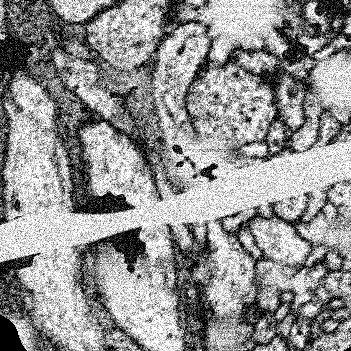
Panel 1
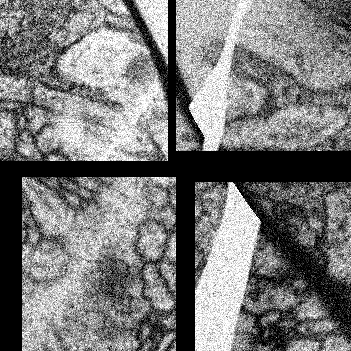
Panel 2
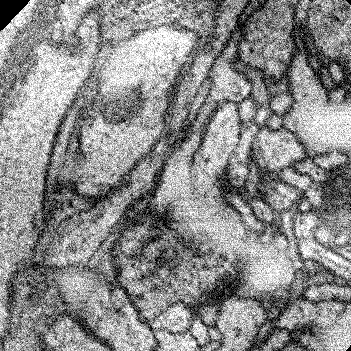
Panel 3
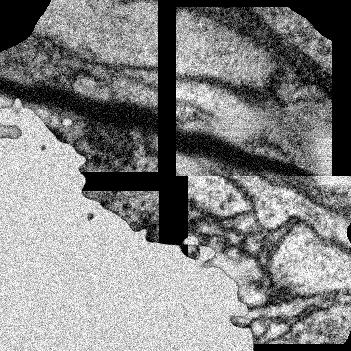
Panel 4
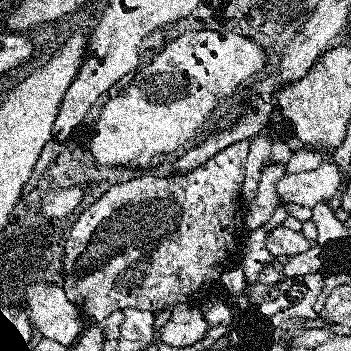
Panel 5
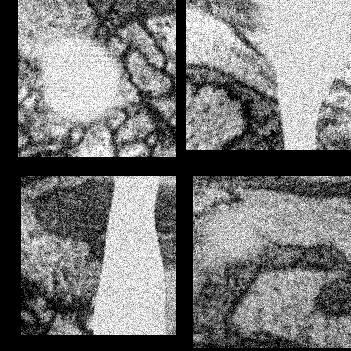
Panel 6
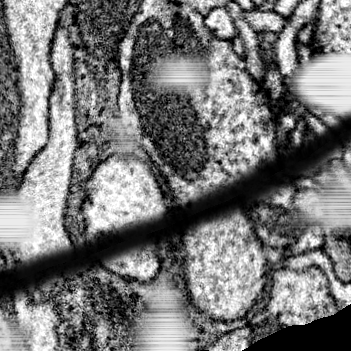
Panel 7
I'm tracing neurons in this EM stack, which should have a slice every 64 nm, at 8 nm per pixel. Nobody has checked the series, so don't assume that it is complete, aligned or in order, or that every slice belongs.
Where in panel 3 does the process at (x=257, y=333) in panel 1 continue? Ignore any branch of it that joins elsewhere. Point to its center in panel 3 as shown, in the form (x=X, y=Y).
(x=260, y=97)

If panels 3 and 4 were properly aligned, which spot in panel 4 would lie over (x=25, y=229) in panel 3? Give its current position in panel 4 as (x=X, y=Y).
(x=109, y=49)

